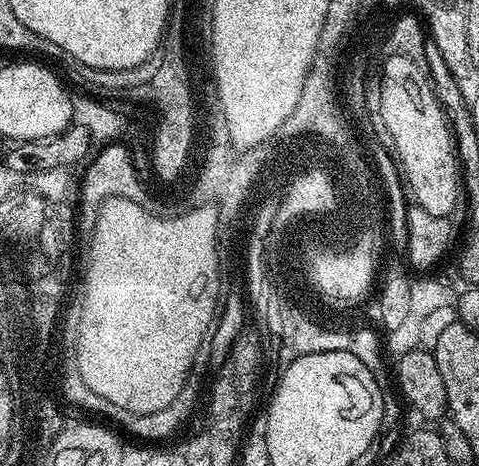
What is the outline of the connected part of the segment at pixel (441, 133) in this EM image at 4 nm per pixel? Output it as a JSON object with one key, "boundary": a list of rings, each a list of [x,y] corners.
{"boundary":[[[393,58],[393,62],[389,62],[384,113],[383,130],[389,133],[388,145],[411,198],[413,193],[412,201],[423,208],[423,212],[431,212],[431,216],[449,218],[457,206],[457,143],[446,118],[445,107],[432,86],[425,90],[425,82],[421,82],[421,68],[416,67],[414,62],[405,62],[405,58]]]}

